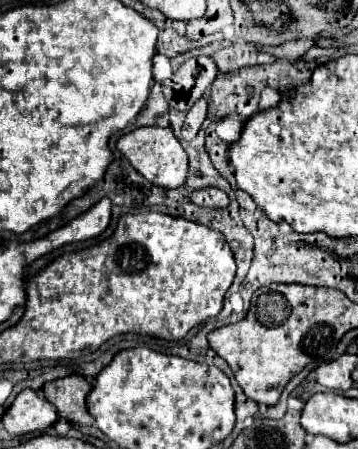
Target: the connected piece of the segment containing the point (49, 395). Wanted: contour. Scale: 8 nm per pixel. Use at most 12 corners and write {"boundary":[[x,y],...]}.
{"boundary":[[68,375],[42,387],[70,423],[88,419],[90,383]]}

